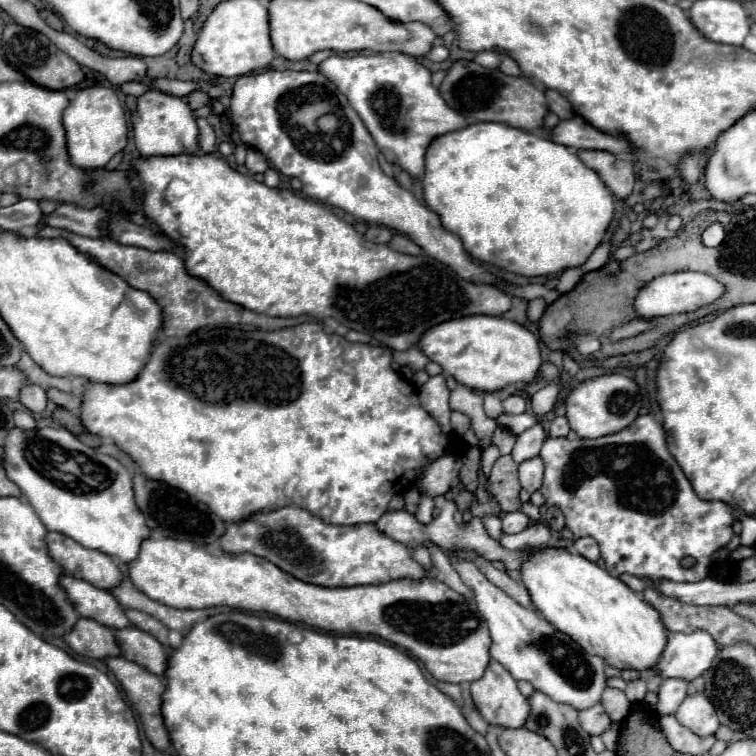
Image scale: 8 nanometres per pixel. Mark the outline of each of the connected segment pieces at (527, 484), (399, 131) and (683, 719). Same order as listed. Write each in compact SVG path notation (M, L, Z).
M532 457L526 459L518 465L518 477L520 477L520 485L522 489L526 489L528 493L534 493L540 489L542 485L542 477L544 477L544 463L540 457Z
M378 53L378 55L356 55L356 57L328 57L318 65L318 71L330 79L340 93L344 93L352 105L352 109L360 115L378 149L386 155L388 161L406 169L412 177L422 179L424 175L424 147L428 147L428 139L432 135L442 135L444 131L456 131L456 127L466 127L468 123L456 111L452 111L438 89L432 87L432 73L416 59L404 53Z
M694 693L688 695L682 705L676 711L676 719L688 727L692 733L700 735L700 737L708 737L712 733L716 733L720 721L716 715L714 705L706 699L704 693Z

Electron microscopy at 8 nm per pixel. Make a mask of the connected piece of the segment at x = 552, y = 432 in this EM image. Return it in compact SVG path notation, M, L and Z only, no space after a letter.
M564 415L560 417L554 417L554 421L550 423L550 429L548 429L548 437L566 437L570 433L570 427L568 427L568 421Z

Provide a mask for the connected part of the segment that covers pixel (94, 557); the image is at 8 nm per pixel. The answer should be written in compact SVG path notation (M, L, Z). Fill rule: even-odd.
M48 533L46 547L48 547L48 555L66 573L84 579L98 589L116 587L122 582L121 572L108 555L96 549L86 549L62 533Z

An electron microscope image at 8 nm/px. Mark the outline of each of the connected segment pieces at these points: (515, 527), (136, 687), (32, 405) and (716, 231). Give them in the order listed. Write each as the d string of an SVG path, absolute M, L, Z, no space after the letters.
M512 511L512 513L506 513L506 517L502 519L502 529L504 533L520 533L524 531L524 527L530 525L530 519L528 515L524 515L522 511Z
M104 657L104 663L108 665L108 669L116 675L116 679L120 681L120 685L124 687L126 691L126 697L128 701L132 703L132 707L136 709L136 713L140 715L140 721L142 721L142 727L144 727L144 733L148 737L148 741L160 749L160 751L168 751L170 747L170 737L164 729L164 721L162 721L162 715L160 715L160 703L162 703L162 691L164 691L164 681L162 677L150 673L148 669L140 667L138 663L132 663L124 657Z
M28 383L28 385L24 385L22 391L20 391L20 403L22 403L26 409L34 411L34 413L42 413L44 407L46 407L46 403L48 403L48 399L46 399L46 393L44 393L44 389L42 389L40 385Z
M710 225L702 233L702 241L706 247L718 247L724 241L724 229L722 225Z

